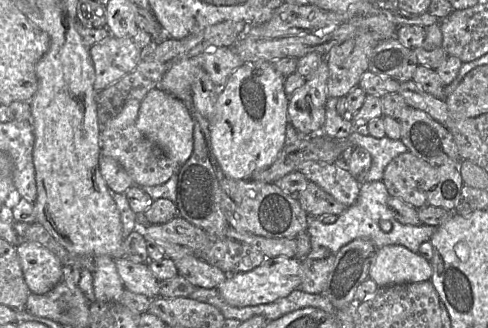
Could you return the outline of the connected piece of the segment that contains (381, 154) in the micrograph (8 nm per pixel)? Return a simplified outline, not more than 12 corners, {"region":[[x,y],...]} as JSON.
{"region":[[352,132],[350,146],[371,155],[365,182],[383,180],[389,162],[408,151],[400,139]]}

